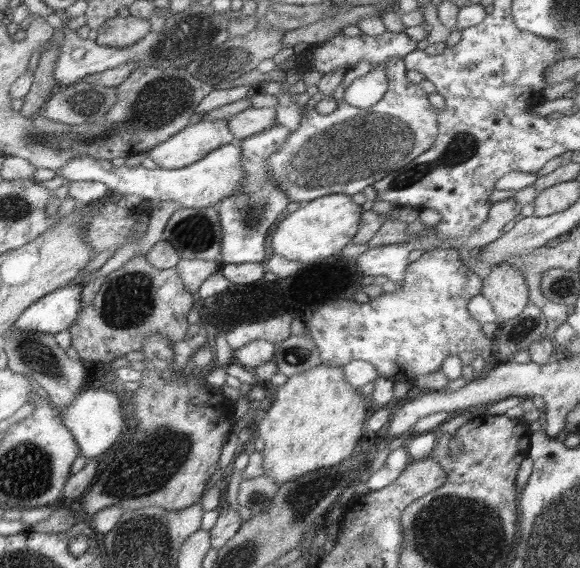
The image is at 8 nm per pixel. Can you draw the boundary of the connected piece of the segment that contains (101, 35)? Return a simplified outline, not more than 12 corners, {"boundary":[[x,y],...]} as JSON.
{"boundary":[[116,16],[92,34],[97,45],[134,45],[149,31],[147,19]]}

